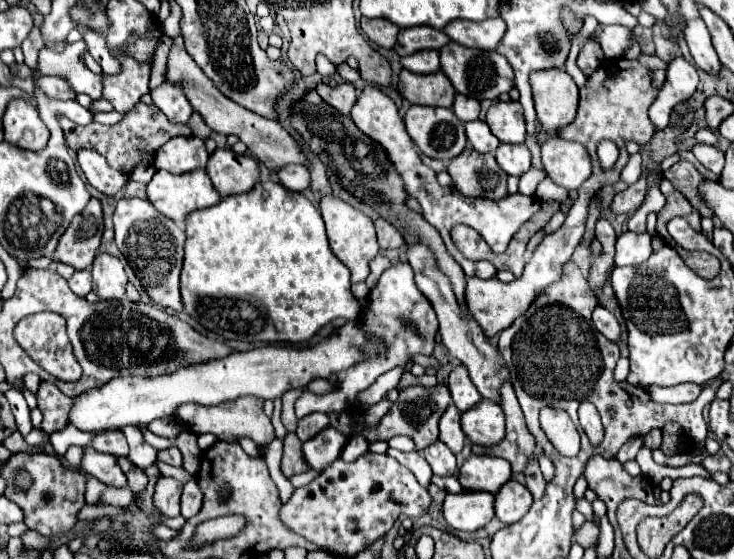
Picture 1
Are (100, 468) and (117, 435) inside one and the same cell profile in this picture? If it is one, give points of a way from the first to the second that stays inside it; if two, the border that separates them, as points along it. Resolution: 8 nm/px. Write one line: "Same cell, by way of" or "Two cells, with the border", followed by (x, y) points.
Two cells, with the border (90, 445), (97, 452), (102, 452), (103, 454), (110, 454), (118, 457)

